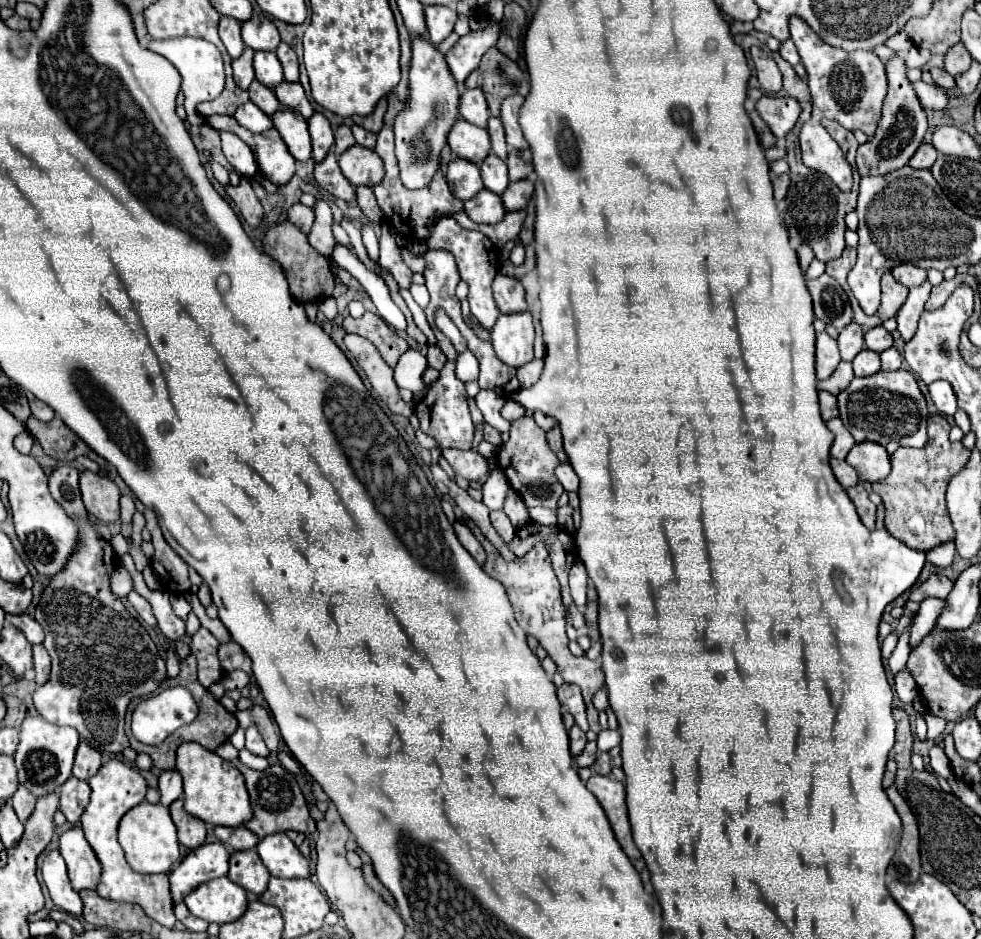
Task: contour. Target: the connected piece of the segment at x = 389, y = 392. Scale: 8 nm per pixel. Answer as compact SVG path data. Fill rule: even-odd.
M347 334L345 346L355 356L359 366L365 370L373 390L389 406L389 410L393 414L401 414L401 416L409 418L413 414L413 404L407 404L401 400L399 388L393 380L393 370L385 364L385 360L377 352L377 348L367 338L361 338L357 334Z

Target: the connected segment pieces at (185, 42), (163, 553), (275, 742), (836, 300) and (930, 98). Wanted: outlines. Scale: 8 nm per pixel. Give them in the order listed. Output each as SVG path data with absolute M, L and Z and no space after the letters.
M169 38L167 42L159 42L153 40L147 48L151 48L153 52L165 56L181 74L183 82L181 82L181 90L185 94L185 110L187 110L187 120L191 126L201 126L205 122L203 116L199 116L195 112L195 106L199 102L205 100L215 100L225 86L225 72L223 72L223 60L221 60L221 52L215 48L215 44L201 40L201 38Z
M145 510L145 518L147 518L147 528L151 532L153 546L155 546L153 570L159 576L161 590L167 590L167 592L187 592L191 588L191 582L189 582L189 576L187 576L187 570L189 570L187 564L165 542L163 534L161 534L161 528L157 524L155 512L153 510Z
M253 706L251 710L247 710L247 714L251 716L251 722L243 722L243 728L255 726L259 730L259 734L263 736L267 748L271 752L277 752L279 750L279 736L275 734L275 726L273 726L273 720L267 714L267 710L263 710L261 706Z
M829 274L807 280L807 290L813 298L815 318L823 320L825 324L833 324L837 330L845 328L853 320L853 310L847 294Z
M923 80L915 82L913 90L915 90L915 94L917 94L917 98L925 110L943 110L949 102L947 94L941 88L937 88L933 84L925 84Z

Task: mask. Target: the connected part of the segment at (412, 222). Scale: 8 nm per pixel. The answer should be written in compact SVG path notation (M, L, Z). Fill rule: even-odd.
M389 94L389 110L385 114L385 126L383 130L377 134L377 146L375 146L375 152L381 156L383 164L385 164L385 178L381 180L381 184L375 186L375 196L377 196L377 202L381 206L381 210L385 212L385 216L389 218L391 224L395 224L397 232L401 232L405 238L413 240L413 236L421 238L421 240L427 240L427 234L429 230L433 228L433 222L449 212L459 212L463 210L463 202L457 200L447 182L443 180L443 172L437 172L433 182L423 188L423 190L407 190L401 180L399 180L399 168L397 168L397 160L395 160L395 154L393 154L393 118L397 116L397 112L401 110L403 102L397 100L393 94Z

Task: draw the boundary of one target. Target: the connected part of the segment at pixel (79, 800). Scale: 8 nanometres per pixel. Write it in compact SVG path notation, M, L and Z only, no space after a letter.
M71 776L63 786L61 786L61 792L59 792L59 808L61 812L65 814L65 818L71 822L71 824L79 824L79 818L89 802L89 794L91 794L91 788L85 780L79 780L75 776Z

